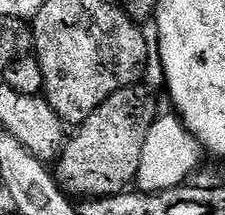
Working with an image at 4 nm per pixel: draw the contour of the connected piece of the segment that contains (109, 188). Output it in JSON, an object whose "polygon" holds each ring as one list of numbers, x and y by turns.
{"polygon":[[144,85,118,89,118,93,102,101,102,105,98,105,98,109,94,109,94,113,90,113,90,117,86,117,86,121,73,130,76,131,73,135,71,132,64,150,54,163,57,183,72,197,84,195,88,199,104,199,108,195,127,192,135,184,138,165,142,161,142,145,146,145,146,133,150,133,150,125,154,125,156,118,156,99]]}

